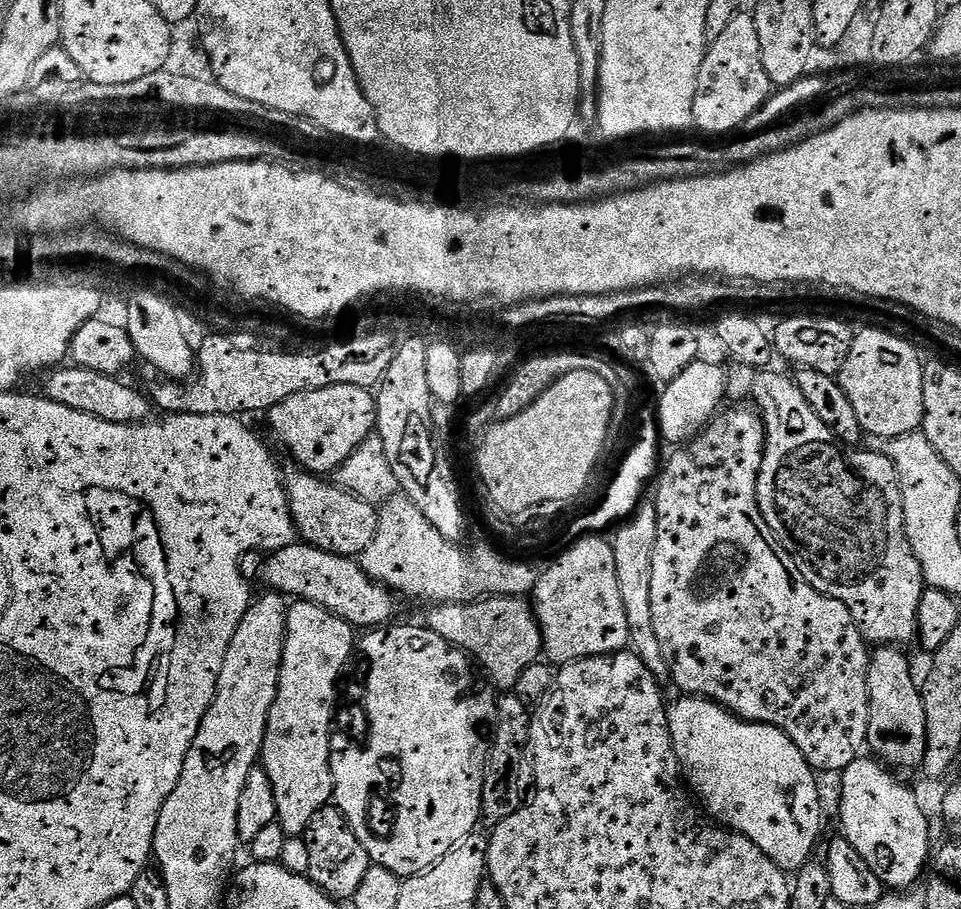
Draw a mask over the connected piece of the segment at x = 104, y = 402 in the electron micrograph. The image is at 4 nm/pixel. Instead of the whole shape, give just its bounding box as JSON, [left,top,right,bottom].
[42,366,154,422]

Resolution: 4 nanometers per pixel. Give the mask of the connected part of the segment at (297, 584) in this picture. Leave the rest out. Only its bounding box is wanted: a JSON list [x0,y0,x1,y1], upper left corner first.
[264,542,397,630]

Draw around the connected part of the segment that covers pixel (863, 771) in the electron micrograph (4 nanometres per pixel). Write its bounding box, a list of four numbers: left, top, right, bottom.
[838,758,930,890]

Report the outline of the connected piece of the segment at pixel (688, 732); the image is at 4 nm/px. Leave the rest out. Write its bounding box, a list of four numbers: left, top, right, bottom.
[668,694,820,874]

